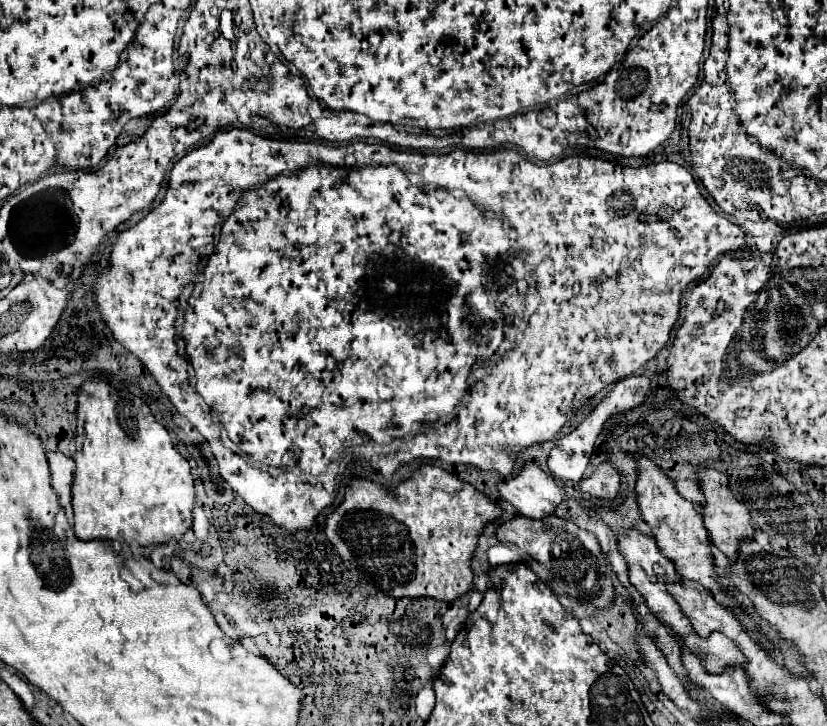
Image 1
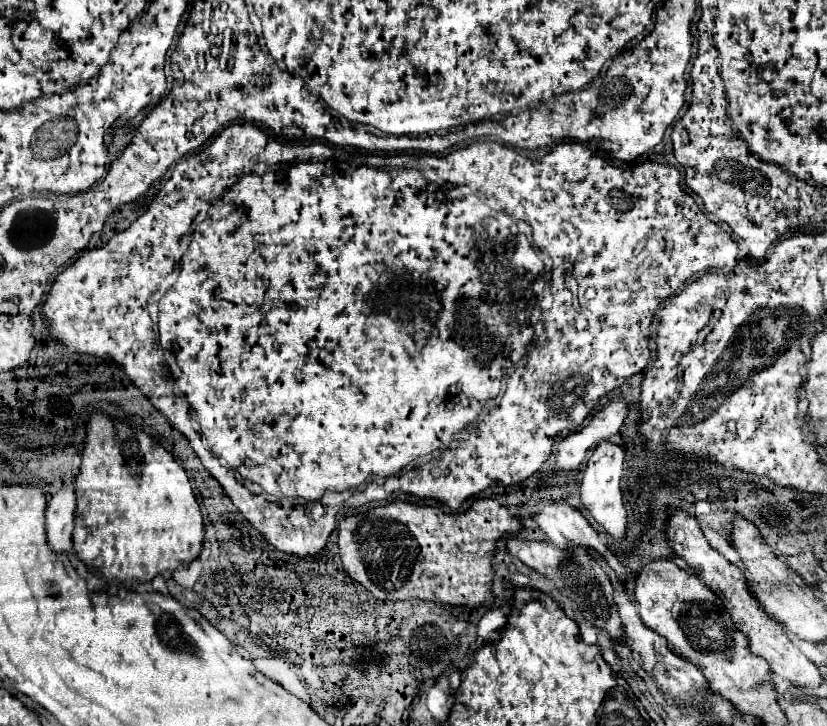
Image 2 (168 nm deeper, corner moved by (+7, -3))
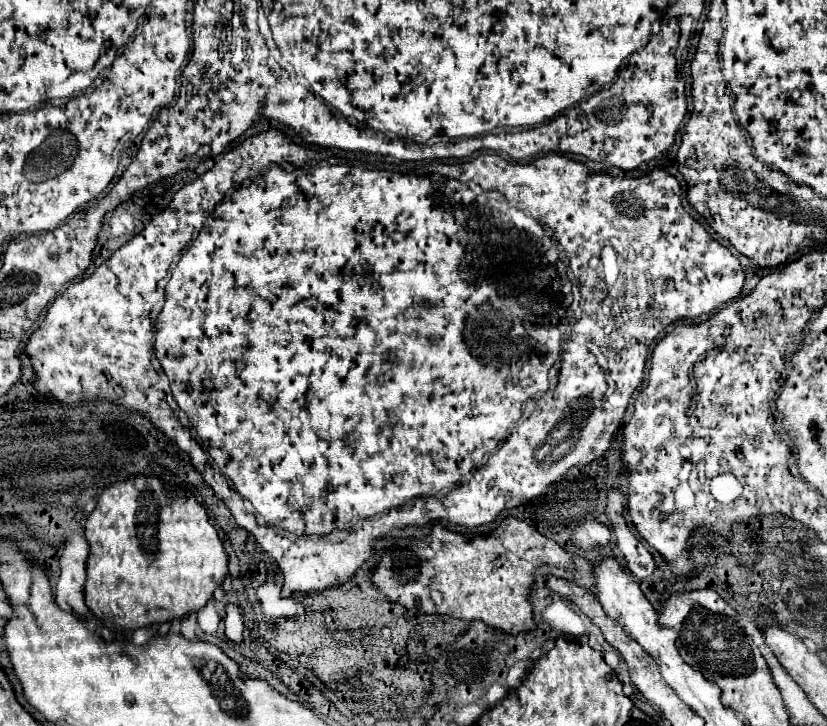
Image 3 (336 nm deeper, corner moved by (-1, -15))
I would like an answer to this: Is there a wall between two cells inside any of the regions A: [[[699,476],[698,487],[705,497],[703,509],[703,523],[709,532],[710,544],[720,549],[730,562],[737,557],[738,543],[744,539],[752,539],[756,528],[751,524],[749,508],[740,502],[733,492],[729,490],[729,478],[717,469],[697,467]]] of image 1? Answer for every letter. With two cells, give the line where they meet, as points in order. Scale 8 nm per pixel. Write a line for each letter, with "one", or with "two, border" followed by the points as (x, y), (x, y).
A: one

